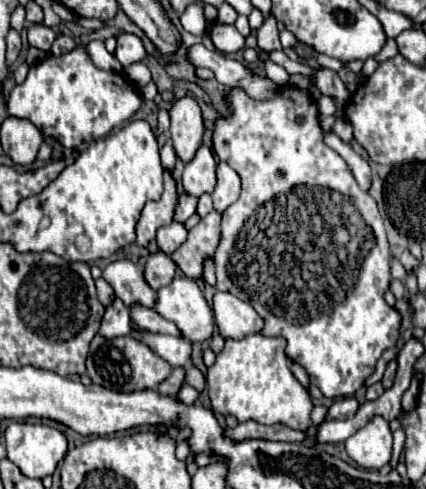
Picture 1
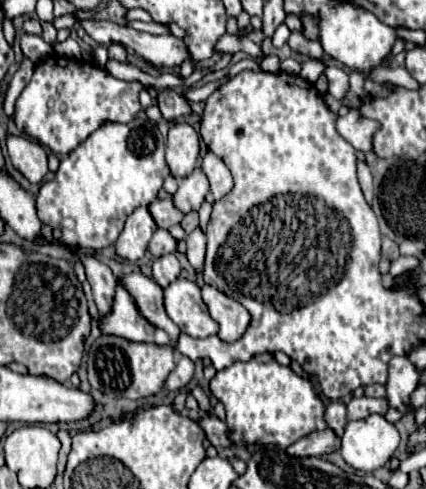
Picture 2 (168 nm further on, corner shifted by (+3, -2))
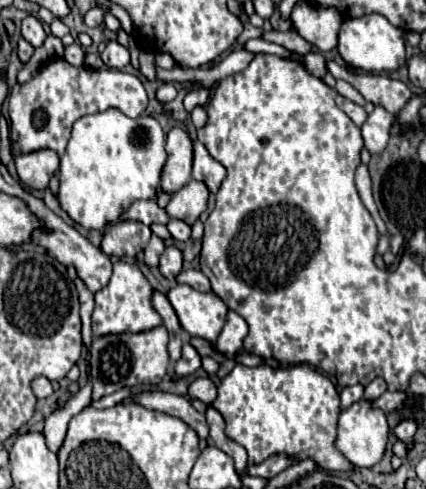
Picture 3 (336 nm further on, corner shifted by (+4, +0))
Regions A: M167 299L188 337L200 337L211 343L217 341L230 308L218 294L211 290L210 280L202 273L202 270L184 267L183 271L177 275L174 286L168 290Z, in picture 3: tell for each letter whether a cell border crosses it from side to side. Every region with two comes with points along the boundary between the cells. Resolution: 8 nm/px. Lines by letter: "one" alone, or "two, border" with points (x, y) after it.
A: two, border (175, 283), (189, 284), (200, 291), (211, 290)

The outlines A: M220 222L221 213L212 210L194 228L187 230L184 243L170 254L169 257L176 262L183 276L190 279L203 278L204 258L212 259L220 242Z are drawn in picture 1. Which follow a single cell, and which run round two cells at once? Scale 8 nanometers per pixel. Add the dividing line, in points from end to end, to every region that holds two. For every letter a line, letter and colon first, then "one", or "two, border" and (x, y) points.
A: one

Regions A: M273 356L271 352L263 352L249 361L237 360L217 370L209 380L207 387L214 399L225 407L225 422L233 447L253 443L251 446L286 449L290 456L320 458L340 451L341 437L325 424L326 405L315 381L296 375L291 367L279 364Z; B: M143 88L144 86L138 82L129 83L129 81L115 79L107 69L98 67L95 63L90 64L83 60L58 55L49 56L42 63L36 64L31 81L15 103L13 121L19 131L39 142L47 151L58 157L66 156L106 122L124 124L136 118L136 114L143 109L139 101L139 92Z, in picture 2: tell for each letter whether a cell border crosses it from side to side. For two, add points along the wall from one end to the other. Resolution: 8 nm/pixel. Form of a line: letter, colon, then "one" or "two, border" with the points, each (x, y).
A: two, border (326, 427), (316, 428), (300, 436), (285, 448)
B: one

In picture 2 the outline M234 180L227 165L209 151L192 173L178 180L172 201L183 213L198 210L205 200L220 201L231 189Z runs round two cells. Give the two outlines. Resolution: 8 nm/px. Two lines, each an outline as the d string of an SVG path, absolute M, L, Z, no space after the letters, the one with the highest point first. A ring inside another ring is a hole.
M209 151L199 162L199 166L202 169L202 173L205 173L209 179L210 191L208 191L207 196L209 201L220 201L233 189L233 176L227 165L217 155Z
M198 165L192 173L178 180L178 189L172 194L172 201L183 213L198 210L207 200L210 183Z

